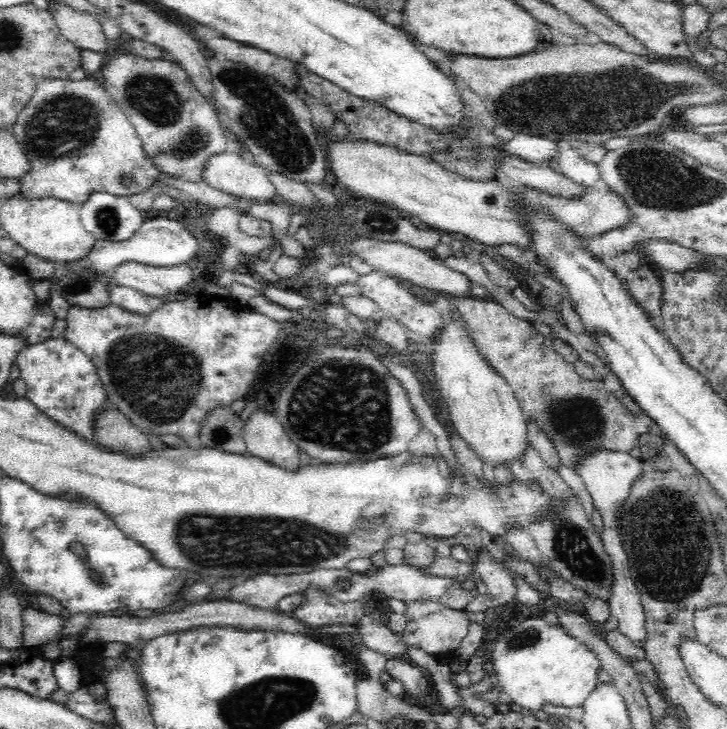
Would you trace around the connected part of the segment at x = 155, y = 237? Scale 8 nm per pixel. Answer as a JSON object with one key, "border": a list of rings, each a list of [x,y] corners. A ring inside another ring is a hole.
{"border":[[[158,216],[145,221],[143,228],[127,242],[97,241],[93,252],[88,259],[94,264],[95,272],[114,273],[117,268],[126,264],[139,263],[152,267],[173,268],[178,266],[187,266],[192,263],[199,254],[201,245],[199,239],[186,226],[178,220]]]}

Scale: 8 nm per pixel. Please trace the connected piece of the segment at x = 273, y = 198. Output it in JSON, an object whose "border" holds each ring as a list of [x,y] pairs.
{"border":[[[223,152],[212,156],[206,170],[206,184],[234,196],[259,202],[277,202],[280,196],[270,181],[270,173],[261,166],[250,166],[237,154]]]}

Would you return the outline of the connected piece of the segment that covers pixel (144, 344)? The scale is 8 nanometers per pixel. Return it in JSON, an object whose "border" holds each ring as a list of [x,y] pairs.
{"border":[[[231,298],[176,299],[166,302],[148,317],[132,314],[114,305],[104,309],[72,307],[66,321],[64,338],[94,361],[114,408],[145,435],[172,434],[180,440],[181,447],[187,448],[192,446],[192,440],[200,442],[200,432],[208,416],[248,398],[257,367],[278,332],[278,322],[274,319],[242,307]]]}

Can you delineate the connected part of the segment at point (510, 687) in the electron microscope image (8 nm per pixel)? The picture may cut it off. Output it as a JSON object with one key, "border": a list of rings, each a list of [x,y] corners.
{"border":[[[530,616],[500,636],[492,646],[497,680],[512,700],[527,709],[580,707],[582,701],[598,688],[602,657],[588,641],[566,631],[560,623],[546,622],[543,616]]]}

